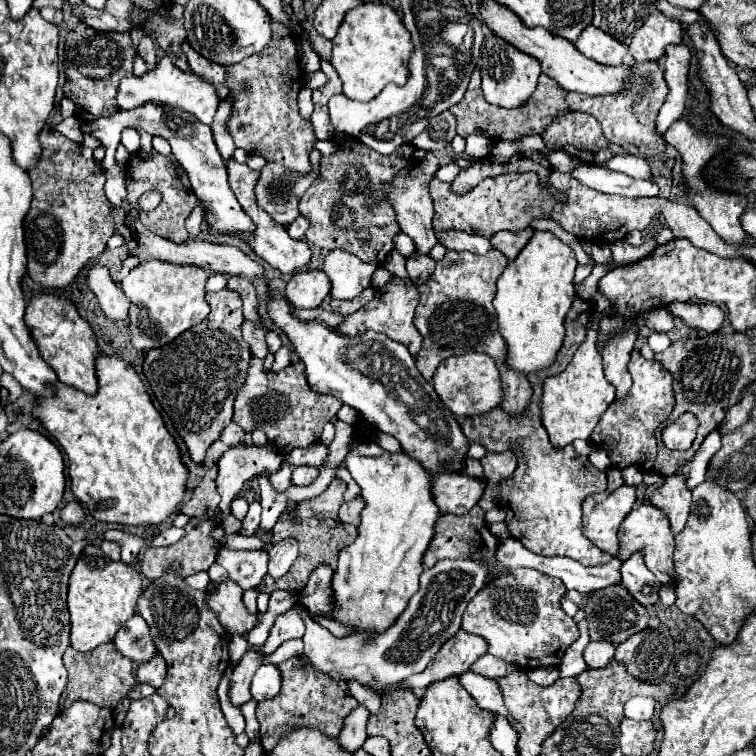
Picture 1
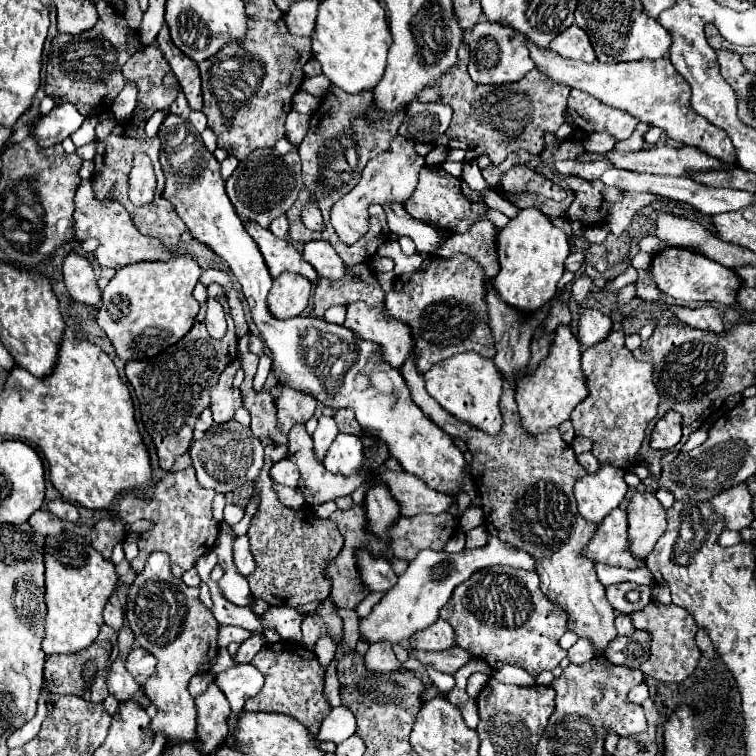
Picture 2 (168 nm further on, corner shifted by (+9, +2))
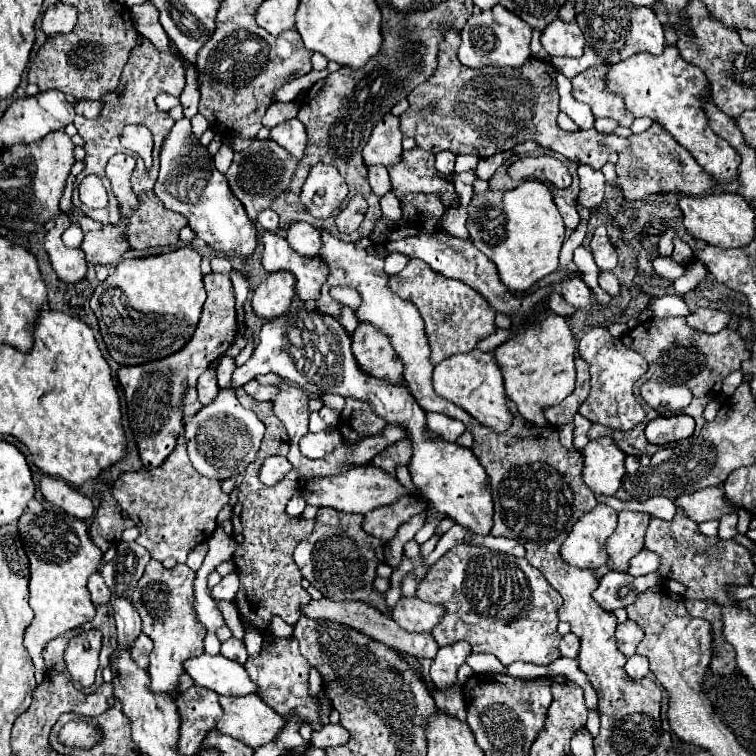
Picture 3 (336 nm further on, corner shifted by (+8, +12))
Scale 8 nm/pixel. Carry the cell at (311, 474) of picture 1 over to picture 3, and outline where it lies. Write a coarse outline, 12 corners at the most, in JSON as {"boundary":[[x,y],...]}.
{"boundary":[[270,456],[260,468],[260,482],[274,486],[292,464]]}

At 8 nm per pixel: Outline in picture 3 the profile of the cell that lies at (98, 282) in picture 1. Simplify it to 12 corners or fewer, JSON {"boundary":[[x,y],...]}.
{"boundary":[[60,212],[46,232],[44,248],[62,282],[76,284],[86,276],[80,248],[66,248],[62,232],[70,216]]}

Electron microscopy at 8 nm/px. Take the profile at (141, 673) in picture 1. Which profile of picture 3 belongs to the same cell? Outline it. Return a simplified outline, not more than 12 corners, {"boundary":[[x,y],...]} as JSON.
{"boundary":[[140,634],[130,648],[132,660],[148,668],[152,640]]}

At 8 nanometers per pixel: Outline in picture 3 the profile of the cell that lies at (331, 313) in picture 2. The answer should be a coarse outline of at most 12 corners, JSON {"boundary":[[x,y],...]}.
{"boundary":[[342,306],[342,320],[348,334],[358,328],[354,312]]}

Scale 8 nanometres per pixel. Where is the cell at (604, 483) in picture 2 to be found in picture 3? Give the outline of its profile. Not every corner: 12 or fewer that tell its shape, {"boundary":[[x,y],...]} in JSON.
{"boundary":[[610,436],[590,440],[582,454],[584,484],[614,496],[626,454]]}

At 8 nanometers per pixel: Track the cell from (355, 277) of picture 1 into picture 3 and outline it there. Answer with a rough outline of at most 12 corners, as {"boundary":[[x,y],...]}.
{"boundary":[[292,222],[286,240],[300,256],[318,254],[320,232]]}

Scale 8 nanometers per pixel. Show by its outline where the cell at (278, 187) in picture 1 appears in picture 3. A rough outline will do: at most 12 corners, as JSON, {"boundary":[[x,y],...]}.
{"boundary":[[272,140],[234,154],[226,172],[254,222],[298,160]]}

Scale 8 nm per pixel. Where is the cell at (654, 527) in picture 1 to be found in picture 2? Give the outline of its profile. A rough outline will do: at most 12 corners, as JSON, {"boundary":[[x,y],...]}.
{"boundary":[[613,510],[597,528],[585,556],[595,562],[645,568],[631,554],[627,512]]}

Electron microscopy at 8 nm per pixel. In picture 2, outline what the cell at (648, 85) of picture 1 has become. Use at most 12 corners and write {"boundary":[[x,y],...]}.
{"boundary":[[571,90],[569,114],[587,132],[615,140],[633,134],[639,120],[581,90]]}

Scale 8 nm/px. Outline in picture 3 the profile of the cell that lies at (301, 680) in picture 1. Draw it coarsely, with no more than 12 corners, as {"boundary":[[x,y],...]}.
{"boundary":[[296,638],[248,658],[258,696],[280,716],[320,720]]}

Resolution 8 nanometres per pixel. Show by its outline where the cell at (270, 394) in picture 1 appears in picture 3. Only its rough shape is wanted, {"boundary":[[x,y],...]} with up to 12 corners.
{"boundary":[[208,368],[196,384],[198,400],[210,404],[218,394],[216,370]]}

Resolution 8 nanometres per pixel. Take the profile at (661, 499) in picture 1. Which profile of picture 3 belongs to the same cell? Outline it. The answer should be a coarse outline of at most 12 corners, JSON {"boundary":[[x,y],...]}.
{"boundary":[[620,512],[604,548],[606,566],[626,572],[644,548],[650,522],[646,512]]}

